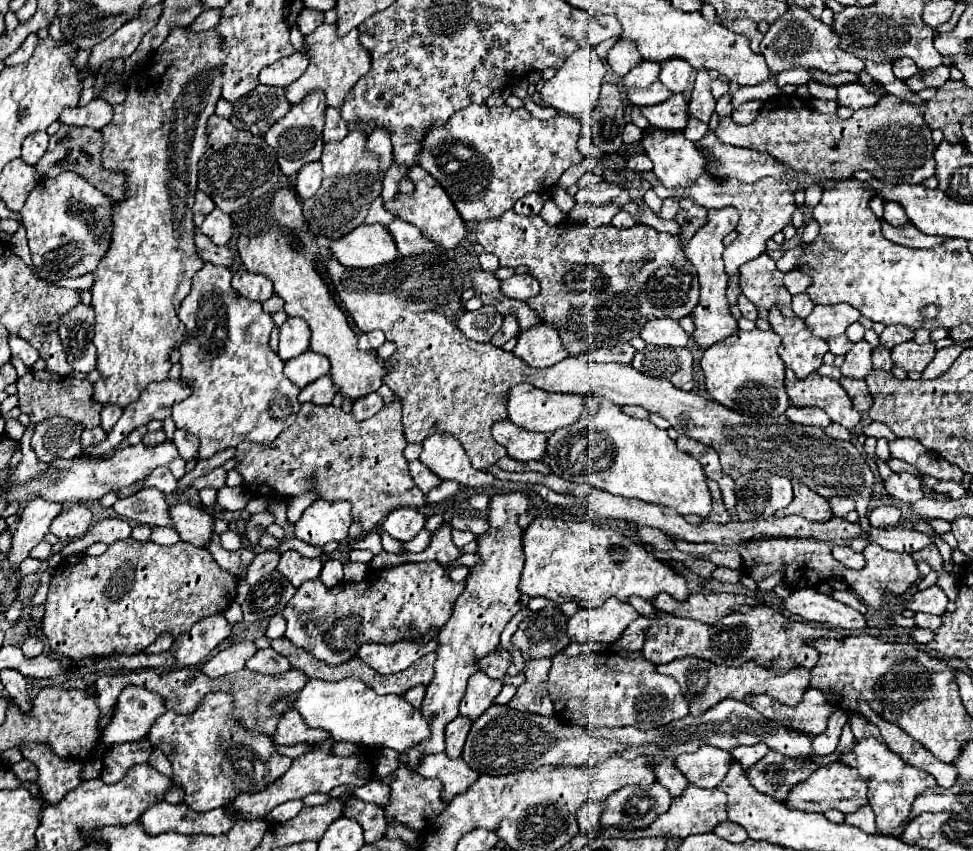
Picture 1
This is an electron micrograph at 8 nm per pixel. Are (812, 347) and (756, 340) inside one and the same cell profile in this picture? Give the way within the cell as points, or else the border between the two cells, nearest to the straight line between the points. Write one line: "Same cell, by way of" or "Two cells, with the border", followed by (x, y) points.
Two cells, with the border (772, 329), (781, 338), (781, 344), (778, 350), (778, 354), (780, 355), (780, 358), (784, 361), (785, 369)

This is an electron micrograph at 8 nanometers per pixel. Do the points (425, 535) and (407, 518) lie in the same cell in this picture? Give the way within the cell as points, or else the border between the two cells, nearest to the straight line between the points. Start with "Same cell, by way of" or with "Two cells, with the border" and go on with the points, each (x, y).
Two cells, with the border (404, 543), (413, 540), (418, 535), (418, 532), (420, 532), (420, 530), (422, 530), (422, 528), (424, 527)

